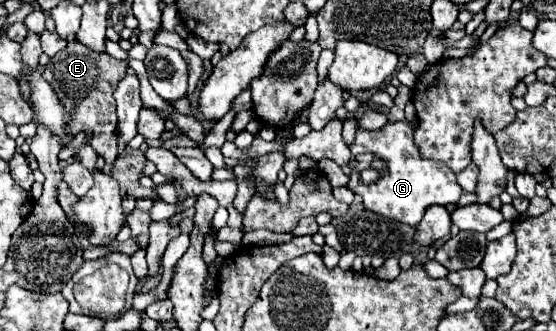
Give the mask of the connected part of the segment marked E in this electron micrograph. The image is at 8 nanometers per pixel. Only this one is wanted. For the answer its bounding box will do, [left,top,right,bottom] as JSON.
[43,40,129,164]

